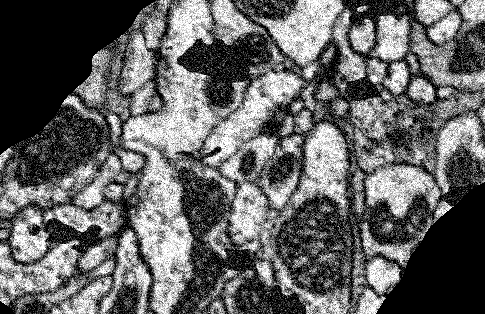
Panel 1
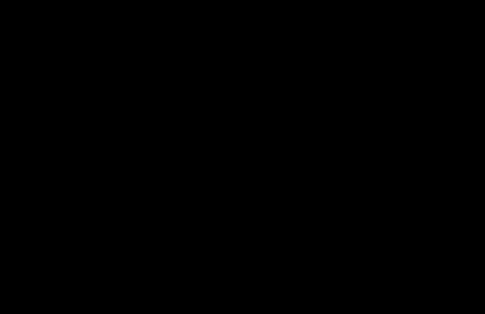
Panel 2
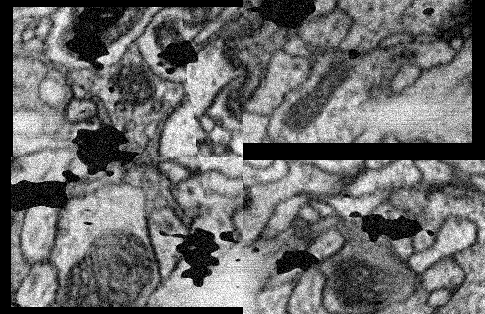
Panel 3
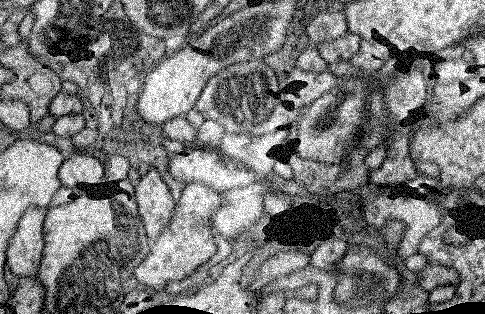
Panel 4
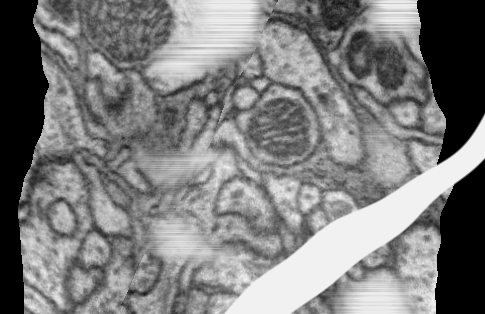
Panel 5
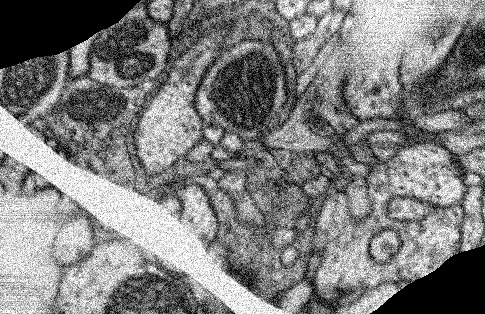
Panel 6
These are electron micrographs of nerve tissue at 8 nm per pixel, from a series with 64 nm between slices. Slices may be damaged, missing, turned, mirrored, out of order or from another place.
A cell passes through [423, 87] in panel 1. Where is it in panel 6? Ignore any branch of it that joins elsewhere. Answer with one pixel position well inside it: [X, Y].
[35, 182]

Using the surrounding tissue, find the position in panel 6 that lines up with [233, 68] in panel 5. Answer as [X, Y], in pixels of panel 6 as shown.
[172, 167]

